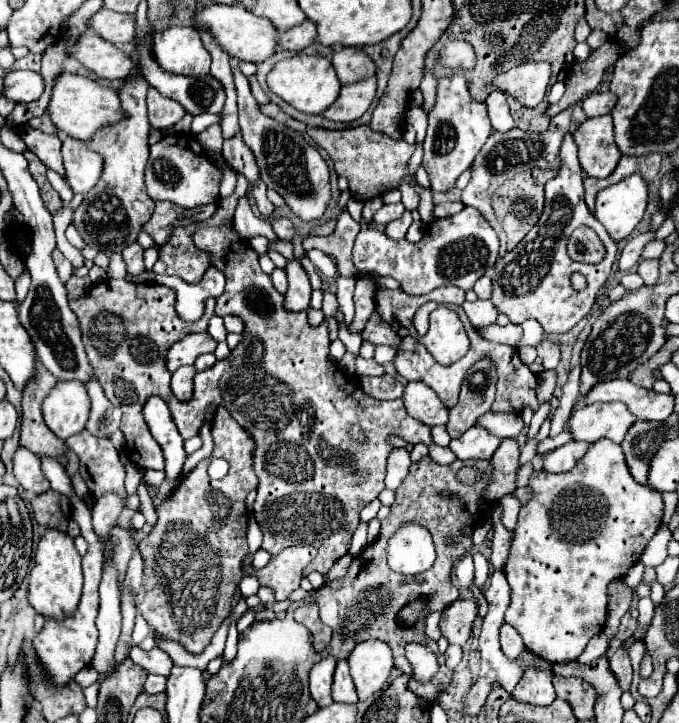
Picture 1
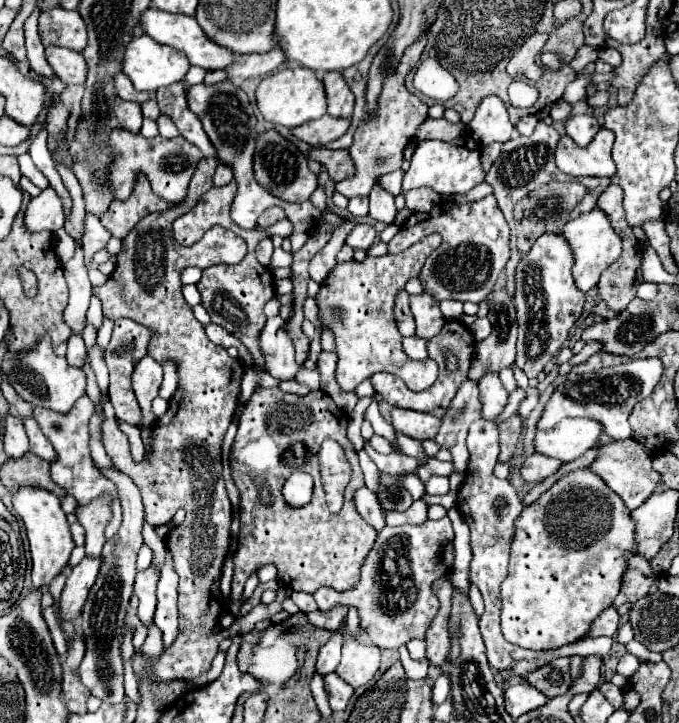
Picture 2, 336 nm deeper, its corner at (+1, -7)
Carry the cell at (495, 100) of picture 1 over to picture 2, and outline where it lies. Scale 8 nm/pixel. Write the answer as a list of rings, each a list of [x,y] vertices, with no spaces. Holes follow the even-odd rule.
[[[497,96],[485,98],[475,112],[475,118],[469,122],[467,132],[479,142],[479,144],[491,144],[491,142],[507,142],[513,134],[513,126],[509,122],[507,110]]]

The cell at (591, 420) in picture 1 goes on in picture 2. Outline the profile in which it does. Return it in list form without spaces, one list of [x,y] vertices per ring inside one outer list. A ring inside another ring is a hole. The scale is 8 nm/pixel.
[[[565,418],[551,430],[539,430],[535,438],[535,450],[573,462],[593,448],[603,434],[603,426],[591,418]]]

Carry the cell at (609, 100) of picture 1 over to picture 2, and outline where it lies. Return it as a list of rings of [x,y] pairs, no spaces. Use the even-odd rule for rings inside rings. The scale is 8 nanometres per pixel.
[[[579,114],[579,116],[571,116],[565,124],[567,134],[575,140],[577,146],[587,146],[593,136],[599,132],[599,122],[595,116],[591,114]]]

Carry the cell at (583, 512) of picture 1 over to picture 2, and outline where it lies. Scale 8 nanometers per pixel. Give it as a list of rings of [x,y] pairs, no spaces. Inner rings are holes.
[[[579,468],[559,478],[515,522],[509,576],[501,584],[501,630],[505,640],[527,650],[555,650],[581,640],[591,630],[595,618],[619,594],[627,568],[625,552],[637,554],[635,528],[631,510],[621,496],[589,468]]]

